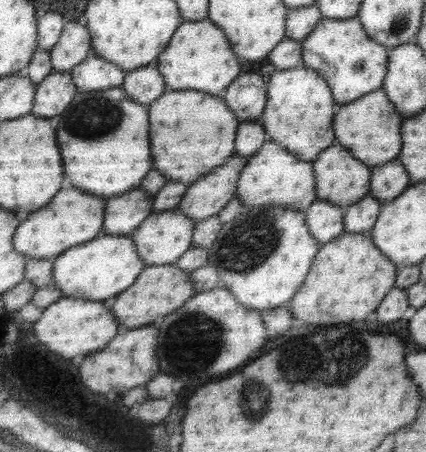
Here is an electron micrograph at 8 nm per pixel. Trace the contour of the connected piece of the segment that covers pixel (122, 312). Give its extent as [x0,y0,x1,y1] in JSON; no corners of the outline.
[109,265,195,329]

